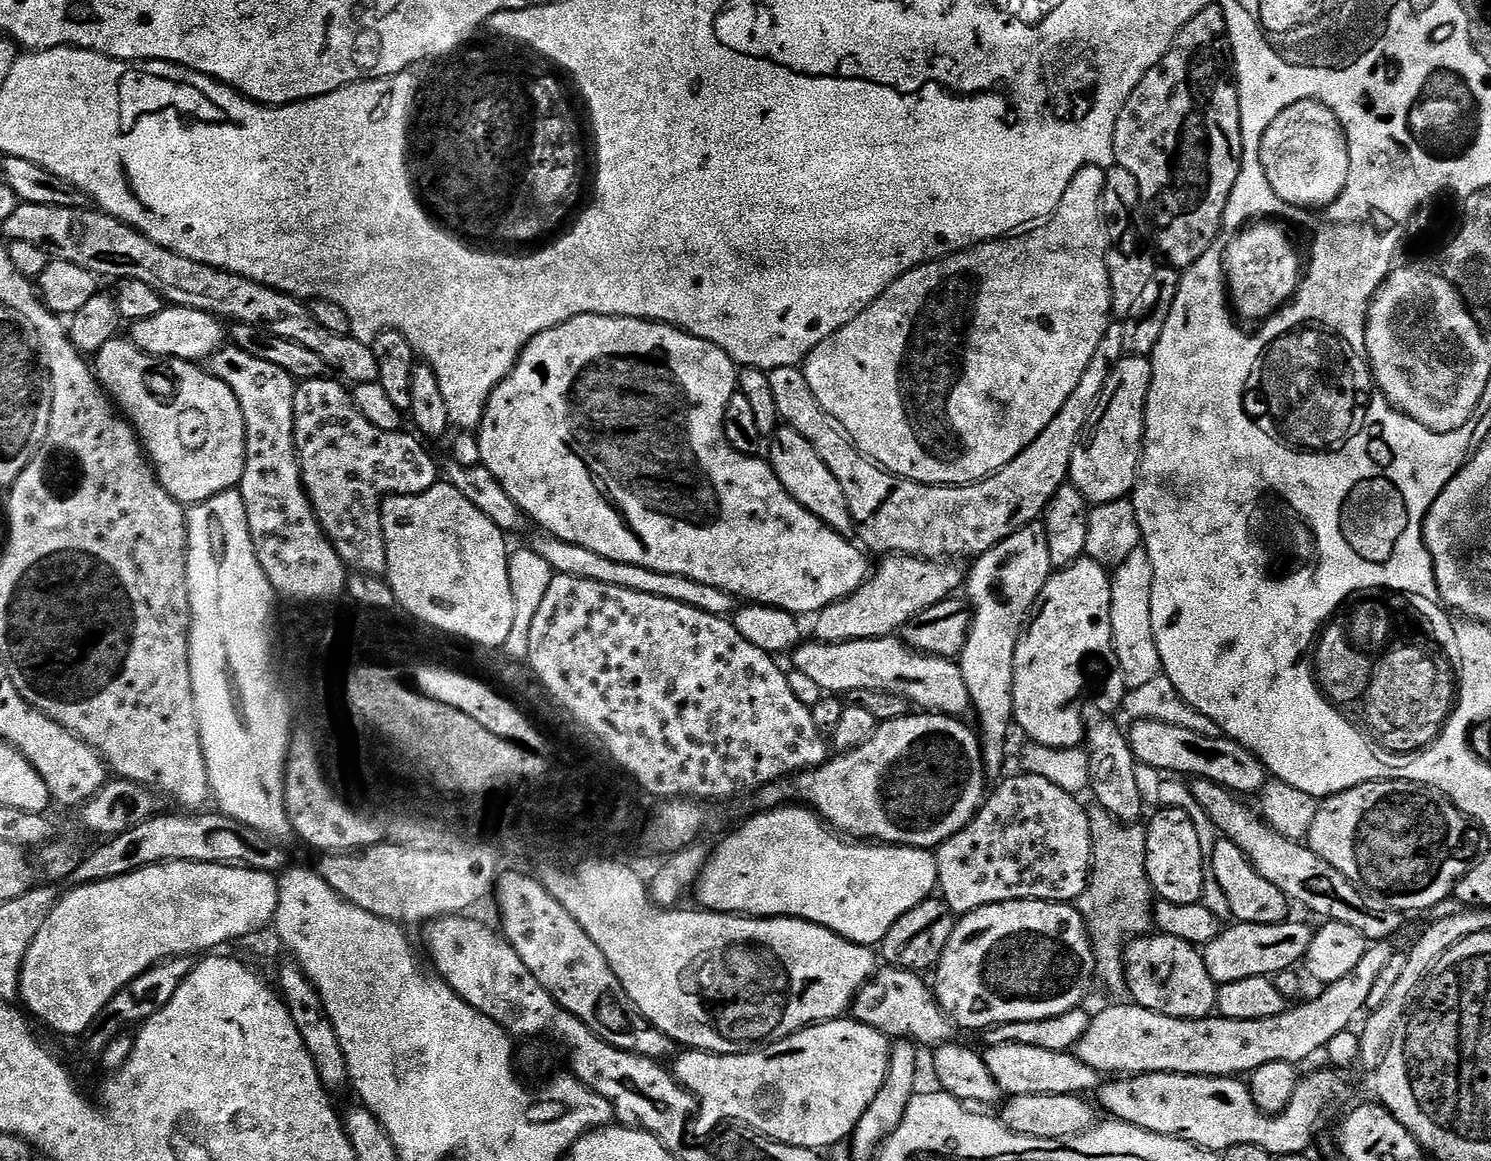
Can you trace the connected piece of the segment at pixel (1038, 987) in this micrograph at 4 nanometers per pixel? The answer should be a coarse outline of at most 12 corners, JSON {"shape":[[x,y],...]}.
{"shape":[[1079,907],[959,917],[934,975],[961,1029],[1081,1007],[1098,973]]}

